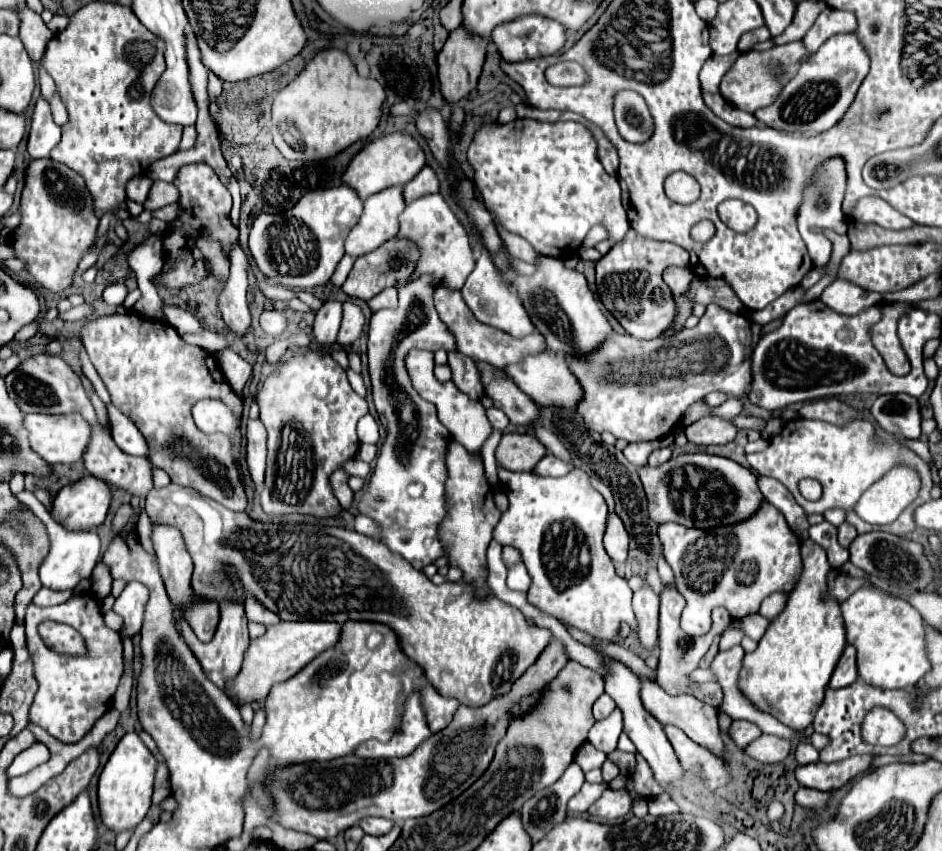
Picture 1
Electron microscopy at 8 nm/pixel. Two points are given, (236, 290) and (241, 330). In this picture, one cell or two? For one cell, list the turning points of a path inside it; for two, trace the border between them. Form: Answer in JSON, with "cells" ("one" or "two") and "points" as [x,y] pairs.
{"cells":"one","points":[[240,310]]}

